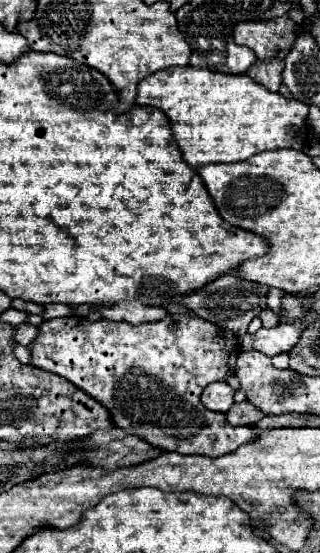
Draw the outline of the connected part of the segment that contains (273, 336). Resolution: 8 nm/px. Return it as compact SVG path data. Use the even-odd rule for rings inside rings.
M280 322L274 328L260 328L254 336L240 336L240 348L242 350L258 350L266 356L276 356L282 352L290 352L302 336L302 328L290 324L290 322Z

